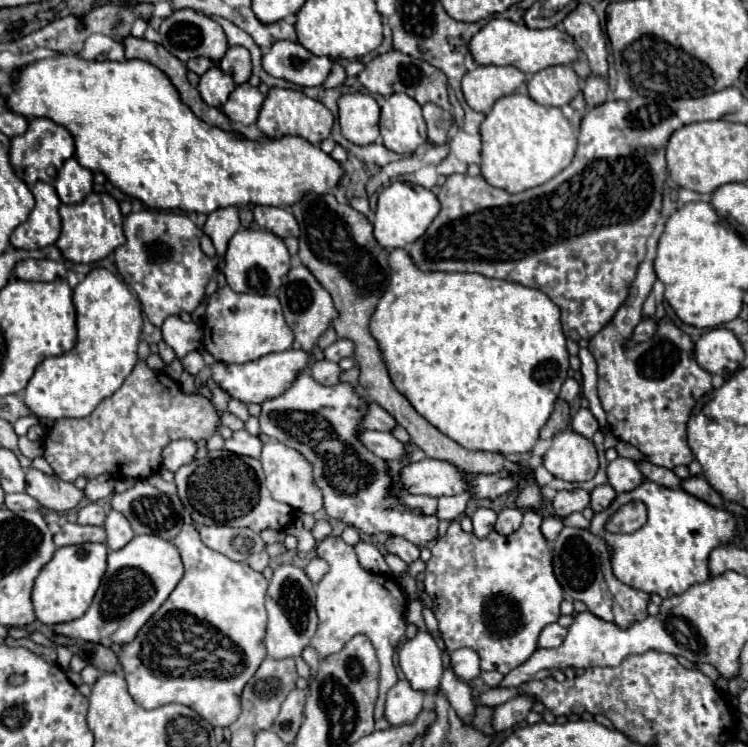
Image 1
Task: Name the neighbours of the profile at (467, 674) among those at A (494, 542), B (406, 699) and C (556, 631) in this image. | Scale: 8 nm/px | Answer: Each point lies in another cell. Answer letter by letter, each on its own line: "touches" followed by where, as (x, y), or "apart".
A: touches (473, 651)
B: apart
C: apart

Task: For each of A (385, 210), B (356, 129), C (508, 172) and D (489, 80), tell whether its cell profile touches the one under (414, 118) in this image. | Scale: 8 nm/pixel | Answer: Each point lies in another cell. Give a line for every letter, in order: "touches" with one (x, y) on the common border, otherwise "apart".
A: apart
B: touches (378, 121)
C: apart
D: apart

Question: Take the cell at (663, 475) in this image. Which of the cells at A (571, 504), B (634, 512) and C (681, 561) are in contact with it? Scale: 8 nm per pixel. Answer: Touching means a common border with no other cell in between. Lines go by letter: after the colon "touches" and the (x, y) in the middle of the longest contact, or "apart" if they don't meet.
A: apart
B: apart
C: touches (661, 485)

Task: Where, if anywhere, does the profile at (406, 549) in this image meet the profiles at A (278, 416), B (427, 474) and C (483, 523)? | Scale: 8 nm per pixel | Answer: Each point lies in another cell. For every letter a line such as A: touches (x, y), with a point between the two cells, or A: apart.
A: touches (404, 538)
B: apart
C: apart

